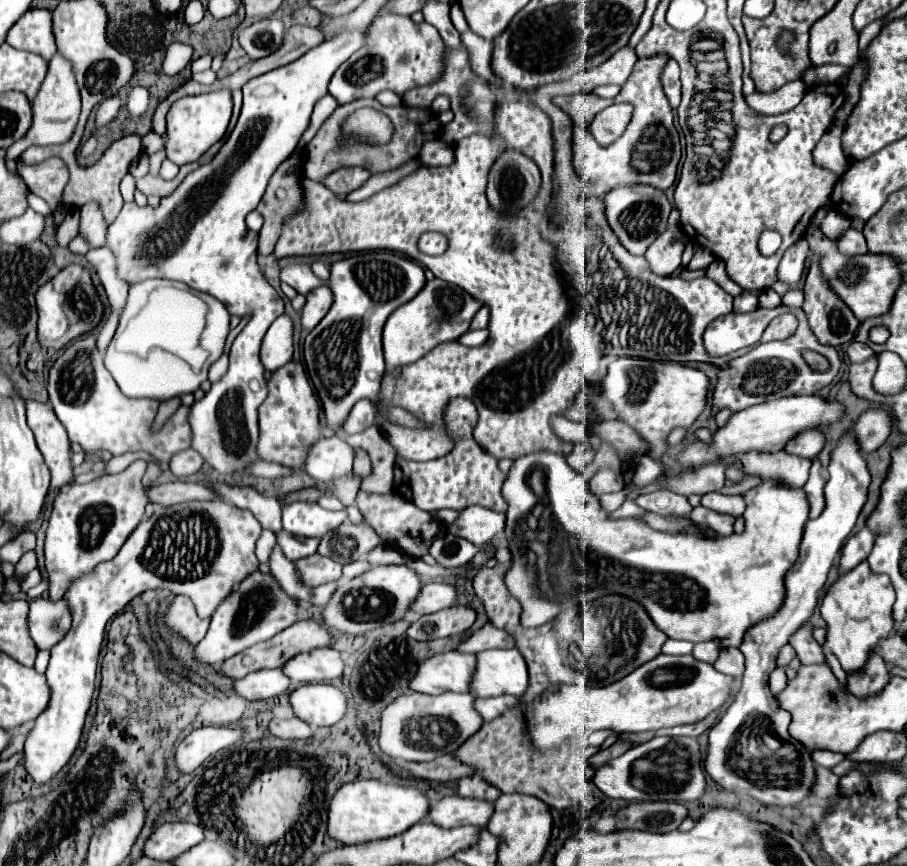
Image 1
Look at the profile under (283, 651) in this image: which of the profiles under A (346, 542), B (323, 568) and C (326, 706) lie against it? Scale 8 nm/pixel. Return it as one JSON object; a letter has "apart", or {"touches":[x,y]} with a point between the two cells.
{"A":"apart","B":"apart","C":"apart"}

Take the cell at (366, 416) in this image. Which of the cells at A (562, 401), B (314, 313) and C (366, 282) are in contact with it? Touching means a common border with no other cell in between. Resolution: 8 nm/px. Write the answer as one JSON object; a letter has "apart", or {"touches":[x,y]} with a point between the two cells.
{"A":{"touches":[374,411]},"B":"apart","C":{"touches":[351,408]}}

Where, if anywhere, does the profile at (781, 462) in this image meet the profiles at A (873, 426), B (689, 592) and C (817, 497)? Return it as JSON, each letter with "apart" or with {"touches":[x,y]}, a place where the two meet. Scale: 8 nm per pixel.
{"A":"apart","B":{"touches":[783,483]},"C":{"touches":[808,472]}}

